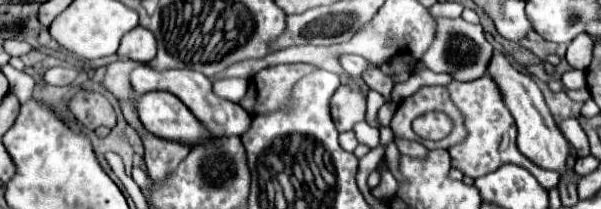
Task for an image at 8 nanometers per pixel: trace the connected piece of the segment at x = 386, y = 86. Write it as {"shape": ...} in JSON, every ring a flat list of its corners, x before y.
{"shape":[[376,68,376,72,368,72,368,76,364,76,364,80,366,80,368,88,372,88,372,90,376,90,376,92,380,92,380,94,384,96,386,104,392,102,392,88,394,88,394,82,392,82,386,74,382,74,382,70]]}

